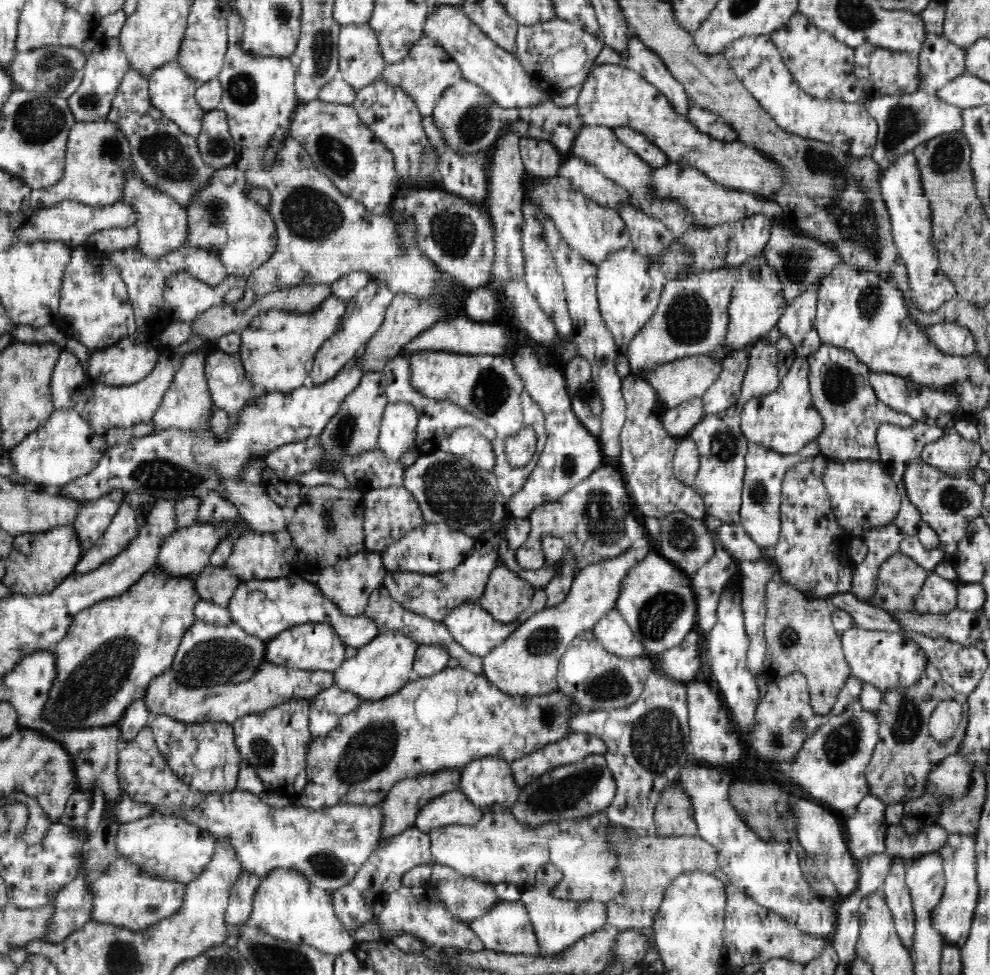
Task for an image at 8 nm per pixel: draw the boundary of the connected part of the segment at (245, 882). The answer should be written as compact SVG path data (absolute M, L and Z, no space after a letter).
M246 871L240 874L228 898L229 906L225 913L225 922L228 925L244 926L244 922L250 919L253 910L252 898L260 882L261 879L255 874Z

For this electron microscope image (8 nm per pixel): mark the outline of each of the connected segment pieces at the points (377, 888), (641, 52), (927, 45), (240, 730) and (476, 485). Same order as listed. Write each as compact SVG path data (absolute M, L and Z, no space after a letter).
M416 826L404 830L399 836L394 836L376 849L371 858L366 860L356 872L350 884L332 892L336 918L340 919L345 931L354 937L358 928L380 916L389 894L401 887L402 876L405 872L415 866L434 862L429 834L422 832Z
M630 32L630 42L625 57L624 67L641 74L652 86L655 86L670 101L676 114L682 117L688 116L689 97L683 84L672 76L660 57L632 32Z
M926 33L919 52L918 71L920 71L920 88L934 95L939 88L958 76L966 75L966 49L950 42L943 33Z
M292 699L285 703L273 706L266 712L248 714L239 718L234 724L235 743L238 752L248 764L251 764L256 775L262 781L268 795L284 796L298 800L307 788L307 742L310 740L309 731L310 705L306 699Z
M440 449L418 455L404 471L403 486L417 500L426 523L446 524L456 532L474 538L490 530L507 516L506 502L493 472L476 467L469 460Z

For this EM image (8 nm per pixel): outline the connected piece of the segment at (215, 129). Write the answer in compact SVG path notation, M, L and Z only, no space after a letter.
M218 109L203 116L200 134L195 137L202 160L215 170L234 165L235 144L229 131L227 114Z

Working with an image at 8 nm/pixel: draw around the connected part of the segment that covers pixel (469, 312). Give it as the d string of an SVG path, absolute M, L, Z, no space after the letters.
M490 285L476 288L476 291L470 292L470 296L466 298L463 316L482 323L497 321L498 302L501 302L498 294L492 291Z

